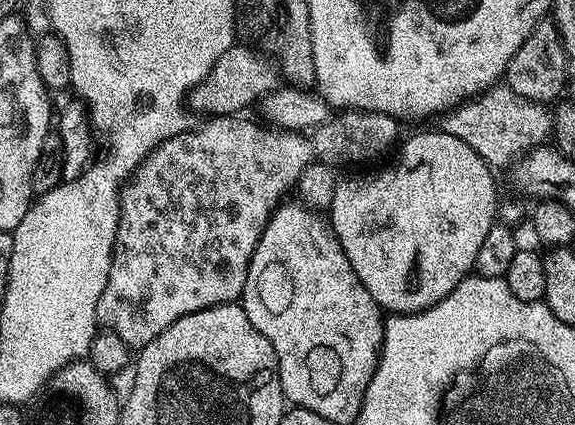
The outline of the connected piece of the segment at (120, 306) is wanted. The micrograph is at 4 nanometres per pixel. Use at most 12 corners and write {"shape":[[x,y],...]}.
{"shape":[[208,118],[122,188],[95,307],[138,349],[242,296],[316,156],[367,163],[400,120],[306,134]]}

